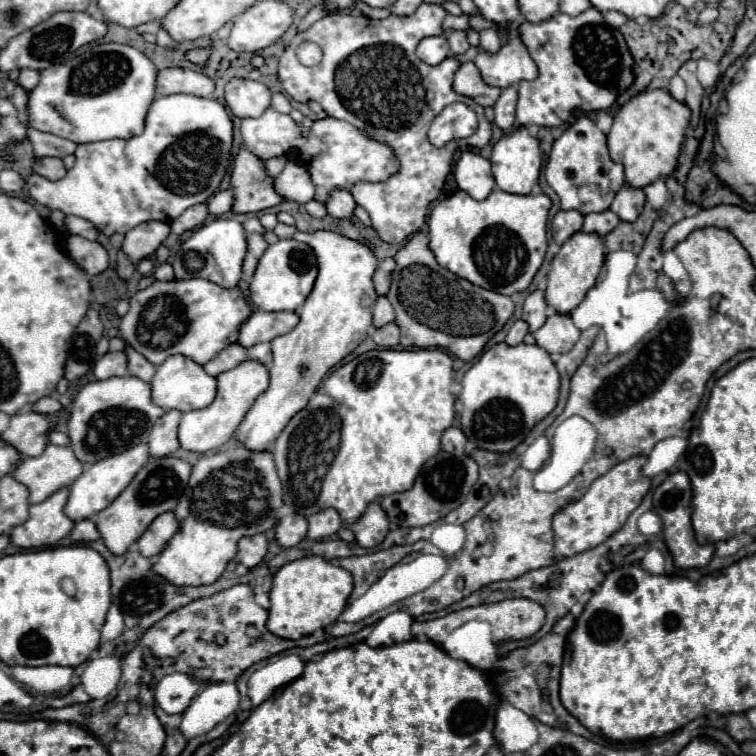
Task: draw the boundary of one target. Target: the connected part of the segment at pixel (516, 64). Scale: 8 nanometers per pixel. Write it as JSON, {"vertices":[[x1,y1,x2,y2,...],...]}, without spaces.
{"vertices":[[511,29,505,35,505,43,497,53,483,51,475,57,475,65,487,85,505,89,517,85,523,79,537,77,537,65,529,55,529,49,519,37,519,29]]}

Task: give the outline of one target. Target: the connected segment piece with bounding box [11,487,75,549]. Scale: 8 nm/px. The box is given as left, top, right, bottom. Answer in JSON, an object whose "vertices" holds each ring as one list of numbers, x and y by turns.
{"vertices":[[63,487,45,501,31,505,29,519,11,533,13,543,21,549,43,549,67,537,75,525,63,511,67,497,69,487]]}

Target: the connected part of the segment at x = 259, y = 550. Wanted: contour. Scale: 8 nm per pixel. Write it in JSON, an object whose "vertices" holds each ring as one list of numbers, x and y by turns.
{"vertices":[[253,535,253,537,243,537,239,541,239,553,237,561,245,565,247,569,257,567,267,555,267,537,265,535]]}

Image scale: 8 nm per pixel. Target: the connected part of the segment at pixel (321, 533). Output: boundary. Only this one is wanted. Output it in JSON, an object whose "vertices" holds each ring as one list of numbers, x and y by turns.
{"vertices":[[331,507,307,517,307,521,309,521,307,537,311,537,311,539,321,539,321,537,333,535,333,533,337,533,343,527,343,519]]}

